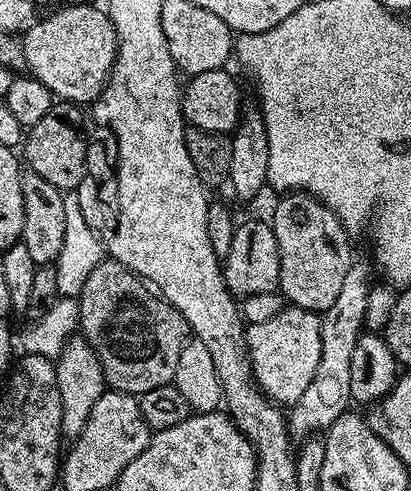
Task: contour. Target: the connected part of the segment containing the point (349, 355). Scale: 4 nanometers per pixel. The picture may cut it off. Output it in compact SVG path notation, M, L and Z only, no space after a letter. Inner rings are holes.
M359 261L352 262L349 273L345 273L345 285L341 285L341 293L337 293L333 305L322 312L321 361L317 361L317 373L313 373L309 389L301 393L297 402L290 404L286 416L287 430L292 440L302 441L310 435L326 432L342 415L348 414L347 403L352 402L349 393L349 361L353 358L353 345L357 345L360 335L365 331L366 305L372 283L373 278L367 272L366 265Z

